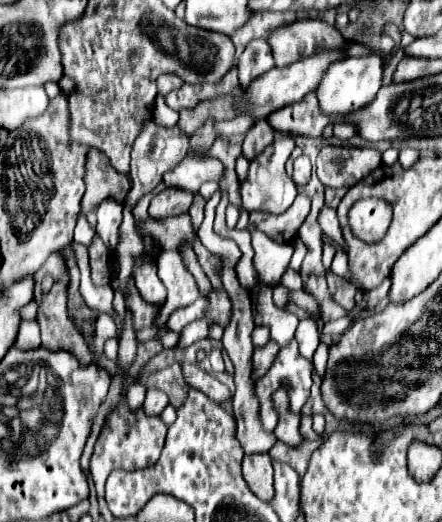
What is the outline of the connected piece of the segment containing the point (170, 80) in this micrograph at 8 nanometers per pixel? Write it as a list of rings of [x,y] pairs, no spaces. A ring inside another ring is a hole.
[[[166,73],[166,75],[160,75],[160,77],[156,79],[156,83],[158,83],[158,93],[160,93],[160,95],[166,95],[168,91],[176,89],[176,87],[182,83],[182,79],[180,79],[178,75],[174,75],[174,73]]]

